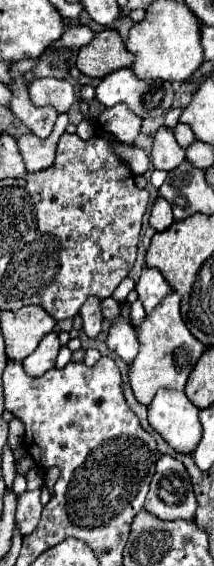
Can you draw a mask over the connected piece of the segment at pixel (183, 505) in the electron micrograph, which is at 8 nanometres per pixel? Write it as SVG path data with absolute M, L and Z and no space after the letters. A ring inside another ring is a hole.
M162 455L156 463L156 473L150 483L150 491L144 505L160 519L184 519L192 521L196 515L196 497L192 481L182 461Z

